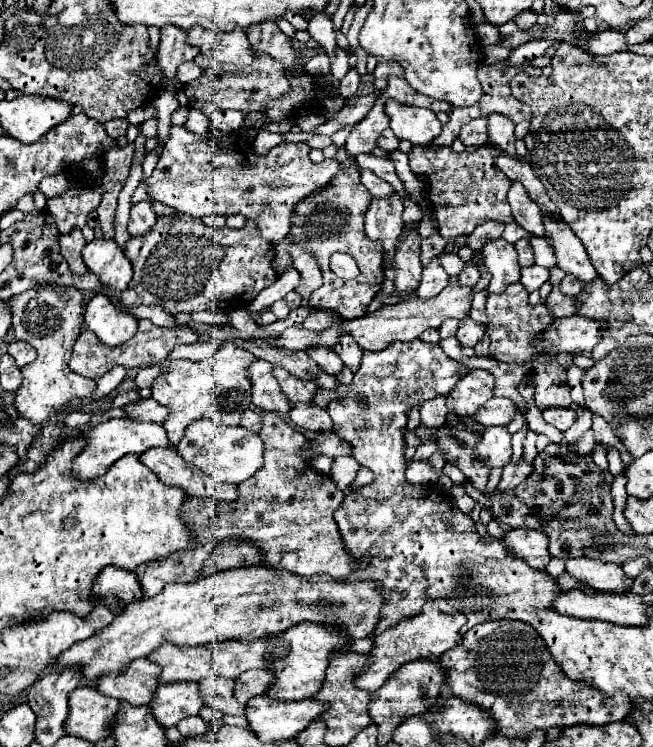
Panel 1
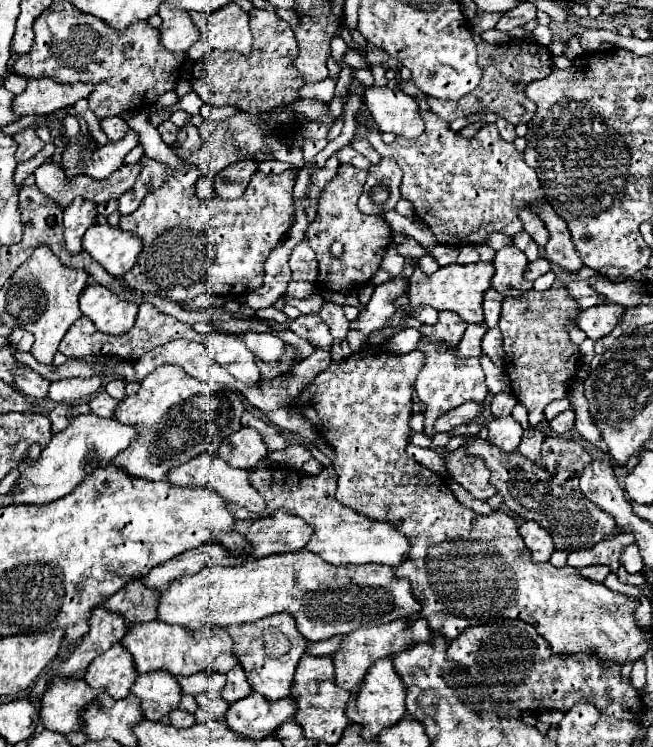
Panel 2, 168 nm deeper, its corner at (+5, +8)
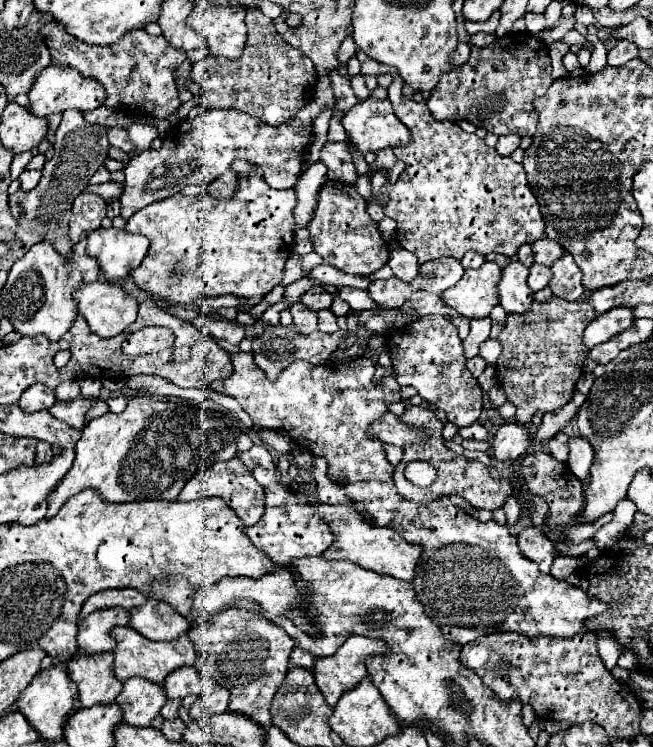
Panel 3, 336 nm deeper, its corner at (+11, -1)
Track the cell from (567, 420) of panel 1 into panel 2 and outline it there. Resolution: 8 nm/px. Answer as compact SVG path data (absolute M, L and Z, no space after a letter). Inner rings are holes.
M572 409L562 411L562 413L558 413L554 419L548 421L550 431L556 433L556 435L564 435L564 433L568 433L568 431L572 429L572 425L574 425L574 411L572 411Z

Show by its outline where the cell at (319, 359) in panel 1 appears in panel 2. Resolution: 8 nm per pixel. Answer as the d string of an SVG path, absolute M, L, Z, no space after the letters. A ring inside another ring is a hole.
M300 315L298 319L288 323L288 329L298 337L310 341L316 349L330 351L332 347L334 339L330 335L330 329L326 327L326 323L322 323L322 319L318 319L318 315Z

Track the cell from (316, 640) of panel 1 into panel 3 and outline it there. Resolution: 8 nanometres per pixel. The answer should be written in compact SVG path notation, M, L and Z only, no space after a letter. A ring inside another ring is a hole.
M236 608L220 612L220 616L216 616L212 624L196 624L188 632L188 636L198 652L196 668L200 676L212 676L218 686L224 686L230 692L228 712L248 716L258 726L268 730L272 726L270 702L290 666L290 652L294 648L294 640L280 626L266 620L264 616L240 612Z

